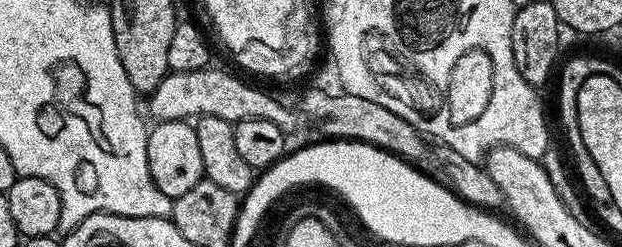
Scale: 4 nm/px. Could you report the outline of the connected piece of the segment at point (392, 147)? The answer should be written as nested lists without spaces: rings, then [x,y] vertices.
[[[310,89],[302,99],[300,111],[310,119],[326,119],[327,136],[337,137],[342,141],[357,141],[370,143],[382,151],[399,156],[411,164],[421,164],[421,159],[428,155],[427,140],[422,132],[418,131],[404,117],[396,117],[392,109],[384,109],[384,105],[376,105],[376,101],[364,101],[364,97],[344,94],[338,97],[328,97],[327,94]]]

